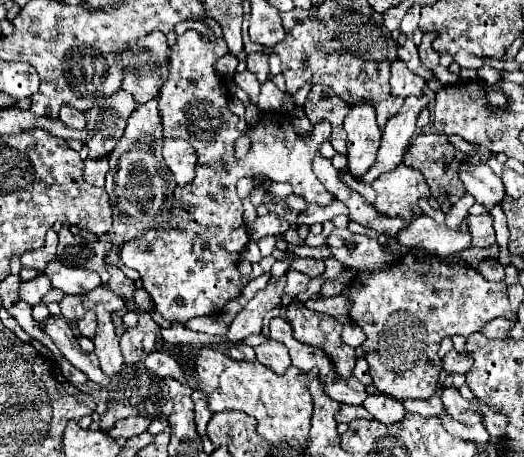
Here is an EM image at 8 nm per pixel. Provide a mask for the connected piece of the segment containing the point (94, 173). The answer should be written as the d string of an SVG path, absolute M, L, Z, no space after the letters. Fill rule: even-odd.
M102 158L102 160L86 160L84 162L84 178L88 180L88 184L94 184L94 186L104 186L104 178L106 178L106 172L108 172L108 160Z

